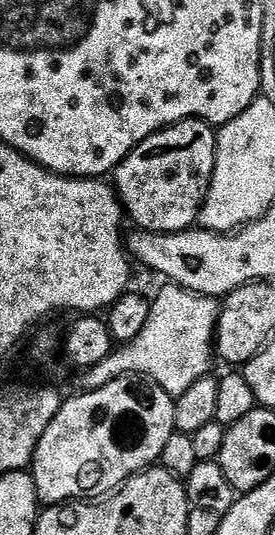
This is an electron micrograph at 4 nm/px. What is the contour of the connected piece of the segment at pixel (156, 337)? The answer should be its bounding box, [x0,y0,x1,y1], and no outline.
[85,283,220,398]

